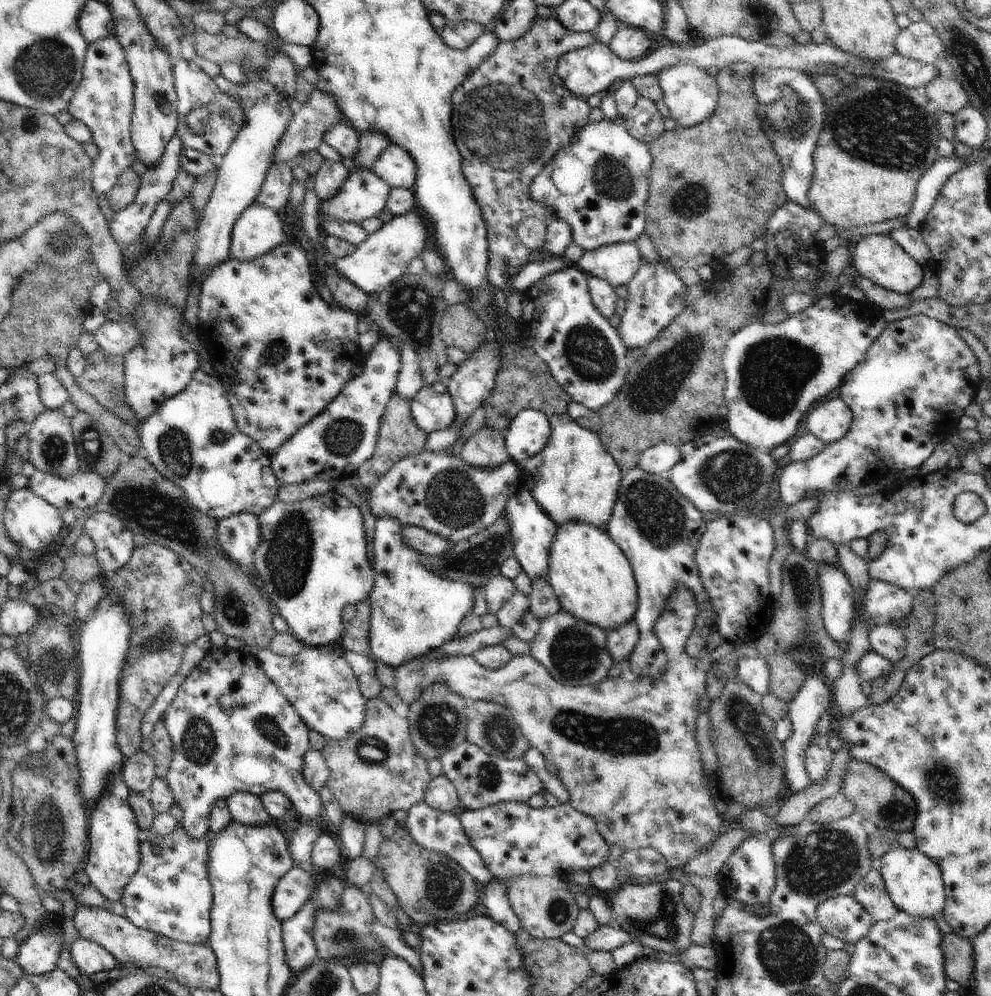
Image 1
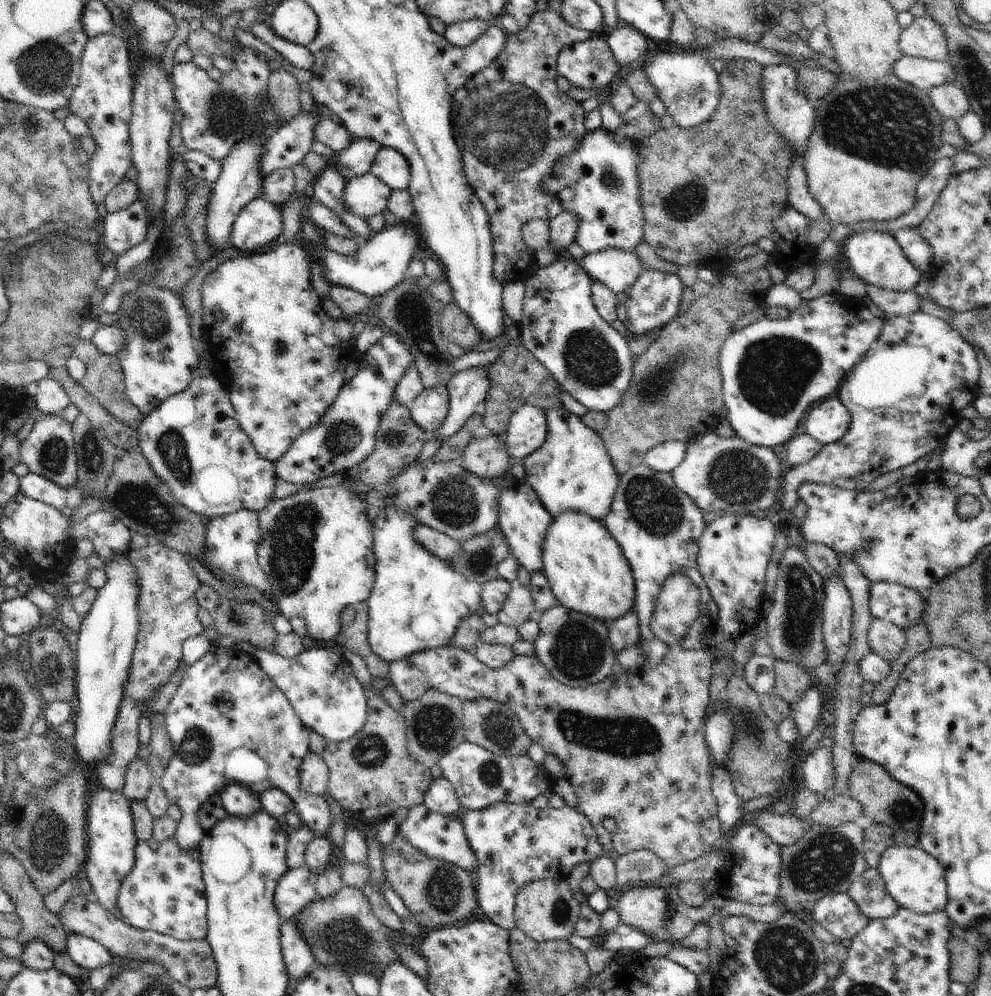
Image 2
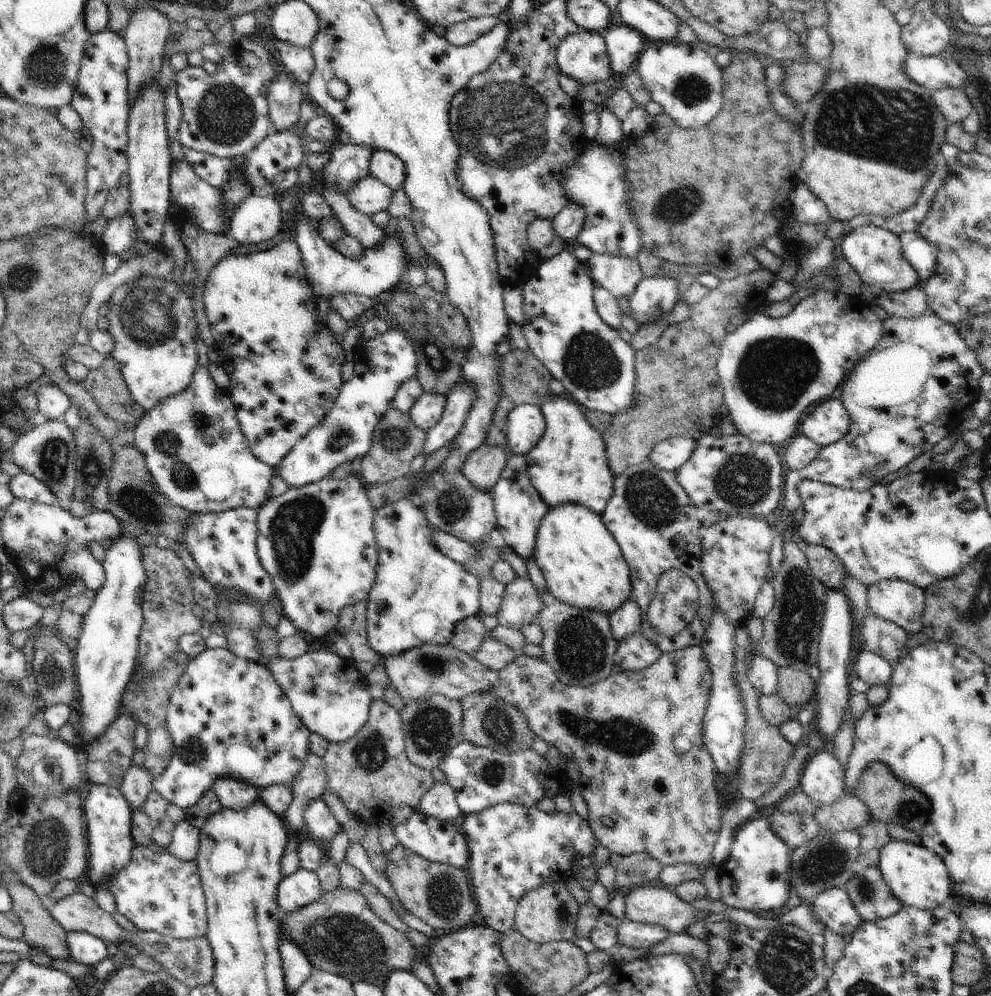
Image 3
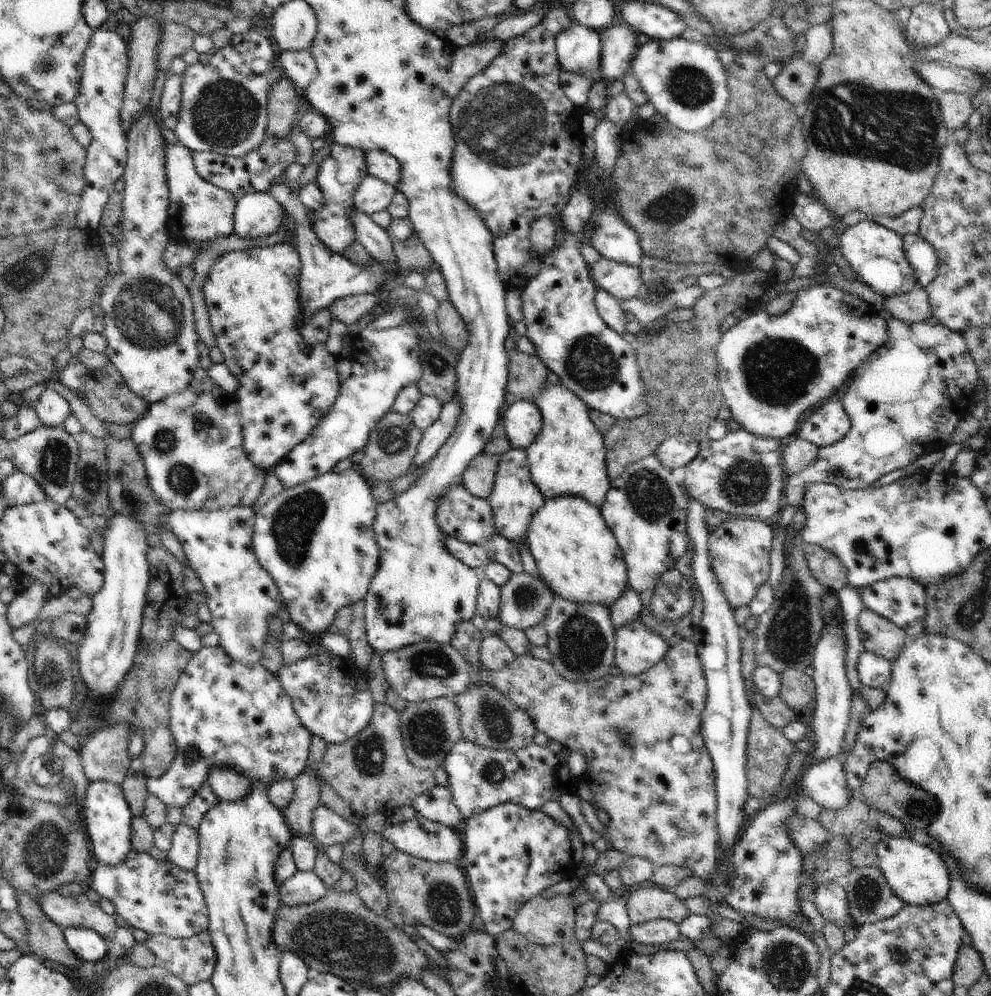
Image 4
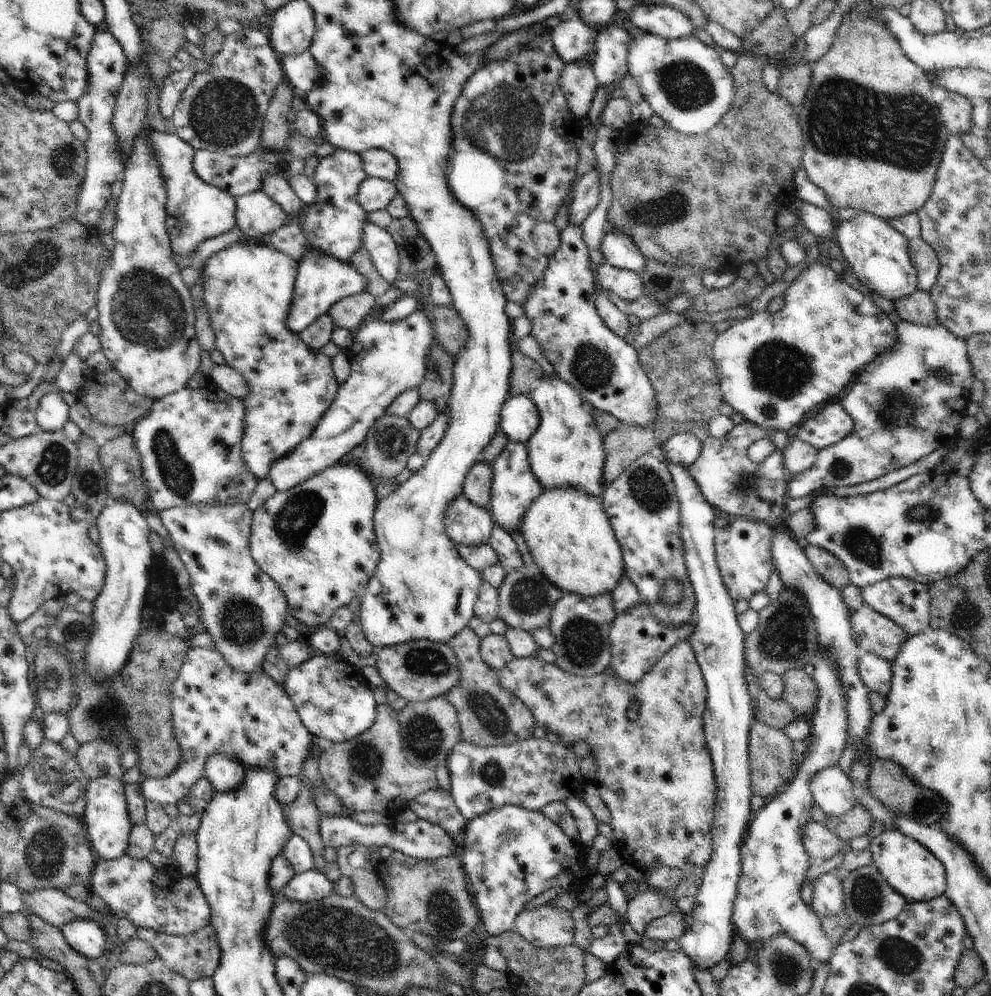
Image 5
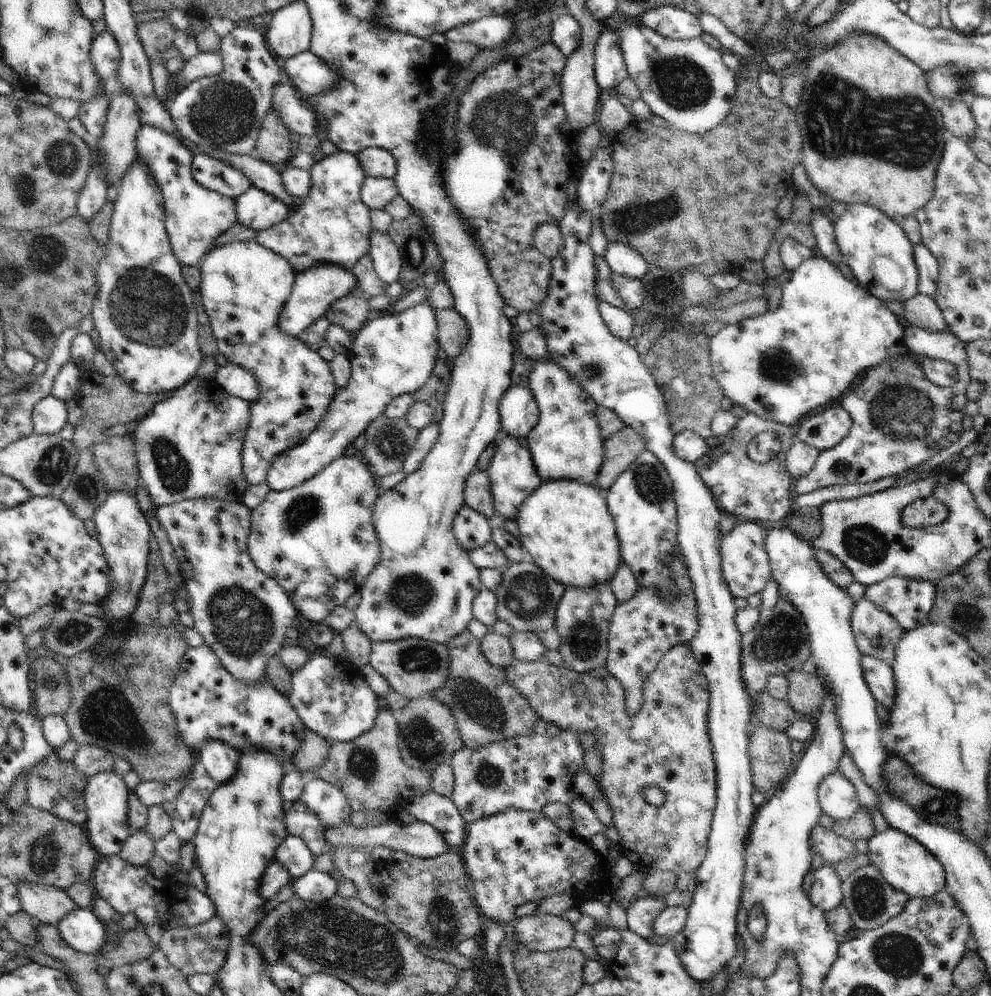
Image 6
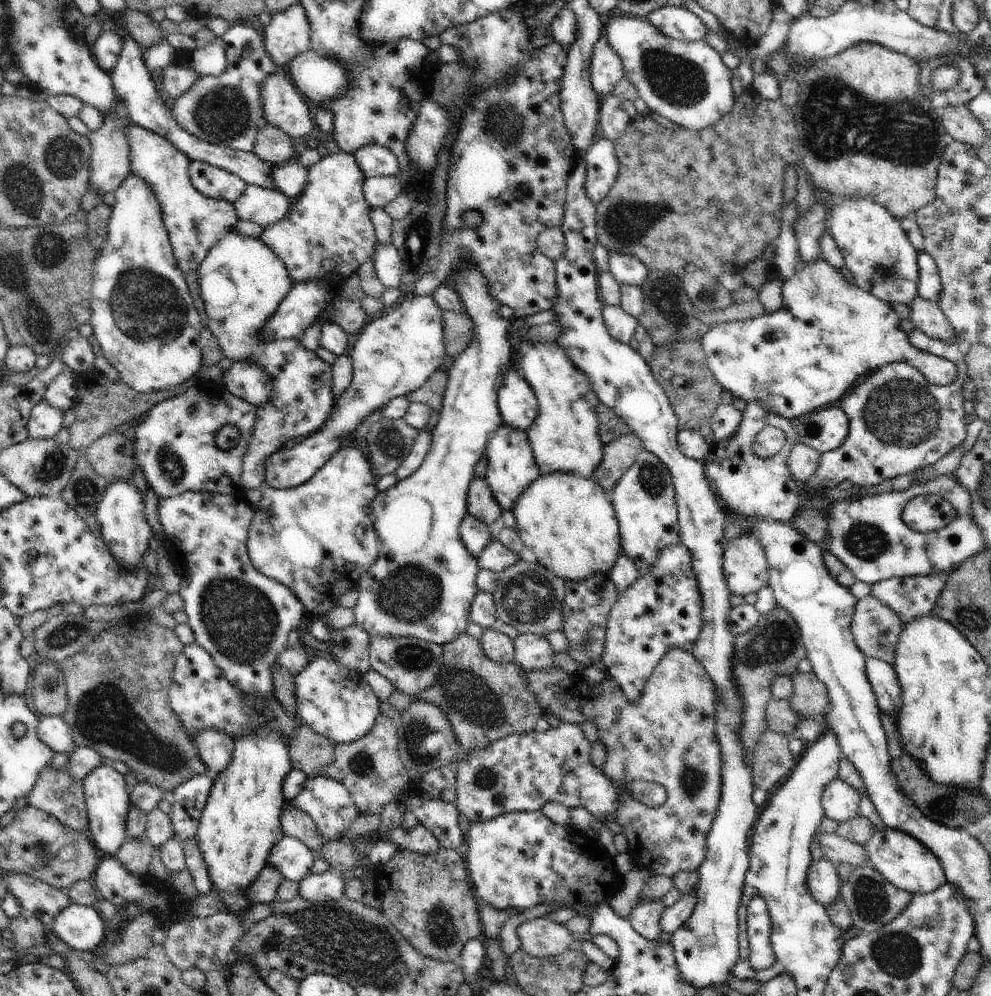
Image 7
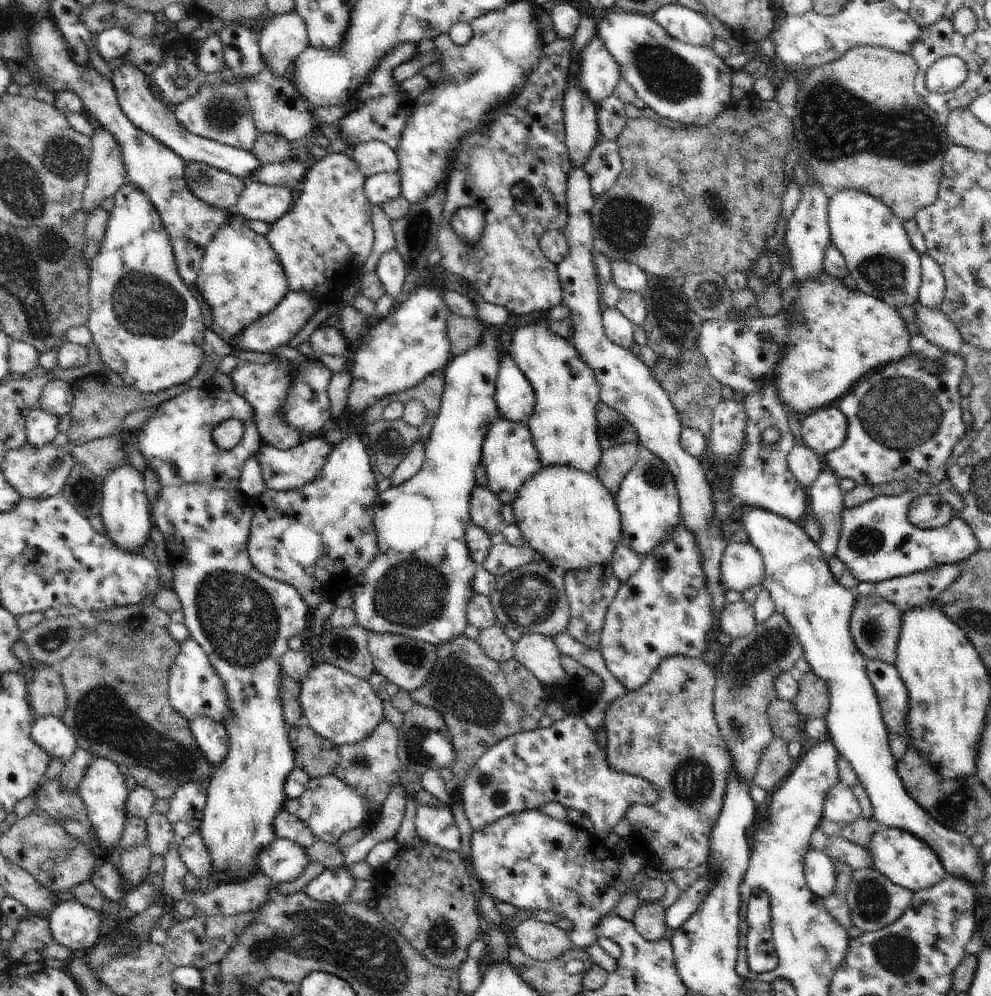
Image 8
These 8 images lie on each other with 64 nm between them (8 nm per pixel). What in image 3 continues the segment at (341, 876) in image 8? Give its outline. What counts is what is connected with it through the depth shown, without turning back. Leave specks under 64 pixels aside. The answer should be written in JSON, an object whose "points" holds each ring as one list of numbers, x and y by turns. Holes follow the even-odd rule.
{"points":[[300,868,283,878,278,885,276,900,280,910,284,912,284,917,302,910,303,906,308,906,322,896,320,890,320,880,314,871]]}

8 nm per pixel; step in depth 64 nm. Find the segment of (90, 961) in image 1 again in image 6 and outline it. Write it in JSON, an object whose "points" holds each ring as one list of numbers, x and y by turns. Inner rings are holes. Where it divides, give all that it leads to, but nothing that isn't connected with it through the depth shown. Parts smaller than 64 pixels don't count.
{"points":[[77,907,56,926,61,938,73,950,97,954,108,948,104,924,91,907]]}

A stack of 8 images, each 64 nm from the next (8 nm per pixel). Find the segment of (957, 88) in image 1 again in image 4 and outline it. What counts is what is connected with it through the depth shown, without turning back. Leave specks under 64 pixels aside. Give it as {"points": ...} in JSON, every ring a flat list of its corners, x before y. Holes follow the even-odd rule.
{"points":[[944,91,944,94,938,98,939,111,948,132,964,128,968,124,970,116,975,111,970,98,968,94,954,91]]}

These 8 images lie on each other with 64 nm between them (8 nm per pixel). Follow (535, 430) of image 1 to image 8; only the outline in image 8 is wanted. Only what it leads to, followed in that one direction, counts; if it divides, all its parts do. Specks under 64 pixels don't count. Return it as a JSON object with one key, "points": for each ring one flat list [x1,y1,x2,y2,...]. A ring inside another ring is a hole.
{"points":[[508,354,500,362,494,395,502,418,529,426,536,408,536,394,528,379]]}

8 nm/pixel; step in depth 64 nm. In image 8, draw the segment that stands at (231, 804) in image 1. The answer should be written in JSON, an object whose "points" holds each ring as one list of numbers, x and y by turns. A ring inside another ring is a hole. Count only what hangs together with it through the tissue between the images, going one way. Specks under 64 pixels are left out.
{"points":[[206,716,192,718,189,720,189,725,200,750,204,753,204,758,214,770,220,762,224,762,230,750,230,738,228,738,225,726]]}

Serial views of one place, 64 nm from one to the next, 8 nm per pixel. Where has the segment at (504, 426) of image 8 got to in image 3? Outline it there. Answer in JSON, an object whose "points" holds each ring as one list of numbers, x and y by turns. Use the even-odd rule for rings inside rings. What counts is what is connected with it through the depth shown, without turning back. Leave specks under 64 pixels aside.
{"points":[[509,454,508,462,502,470,498,482,492,488,494,496,494,510,497,518,497,528,504,537,506,544,516,551,516,554,526,562,534,561,534,548,536,548,536,534,542,524,542,518,548,514,549,506,542,500,536,488,530,484,526,472,526,457]]}

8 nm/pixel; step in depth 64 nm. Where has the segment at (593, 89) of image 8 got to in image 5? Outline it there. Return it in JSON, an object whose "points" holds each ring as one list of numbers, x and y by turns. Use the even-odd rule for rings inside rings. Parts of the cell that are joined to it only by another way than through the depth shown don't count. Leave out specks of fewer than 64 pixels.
{"points":[[613,24,604,27,597,33,597,53,594,58,593,69,594,74,600,86,608,86,614,82,620,82,628,72,628,50,630,50,630,40,633,37,627,30,627,26,620,28]]}

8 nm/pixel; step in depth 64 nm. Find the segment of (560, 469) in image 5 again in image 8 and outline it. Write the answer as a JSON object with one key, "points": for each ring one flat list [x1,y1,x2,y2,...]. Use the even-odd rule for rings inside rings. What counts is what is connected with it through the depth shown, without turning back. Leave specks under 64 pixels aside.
{"points":[[545,317,541,320,537,319,536,322,520,326,514,332,510,350,507,352,510,358,516,362,522,374,528,379,528,382,530,382,534,389,534,394,536,394,536,408,534,408,529,422,534,448,536,448,540,464,544,468,547,466,572,466,572,468,576,468,580,472,594,475,596,466,598,466,601,454,603,453,597,430,596,405,601,400,599,399,596,376,580,360,578,350,566,338,556,336,552,330,548,330]]}

